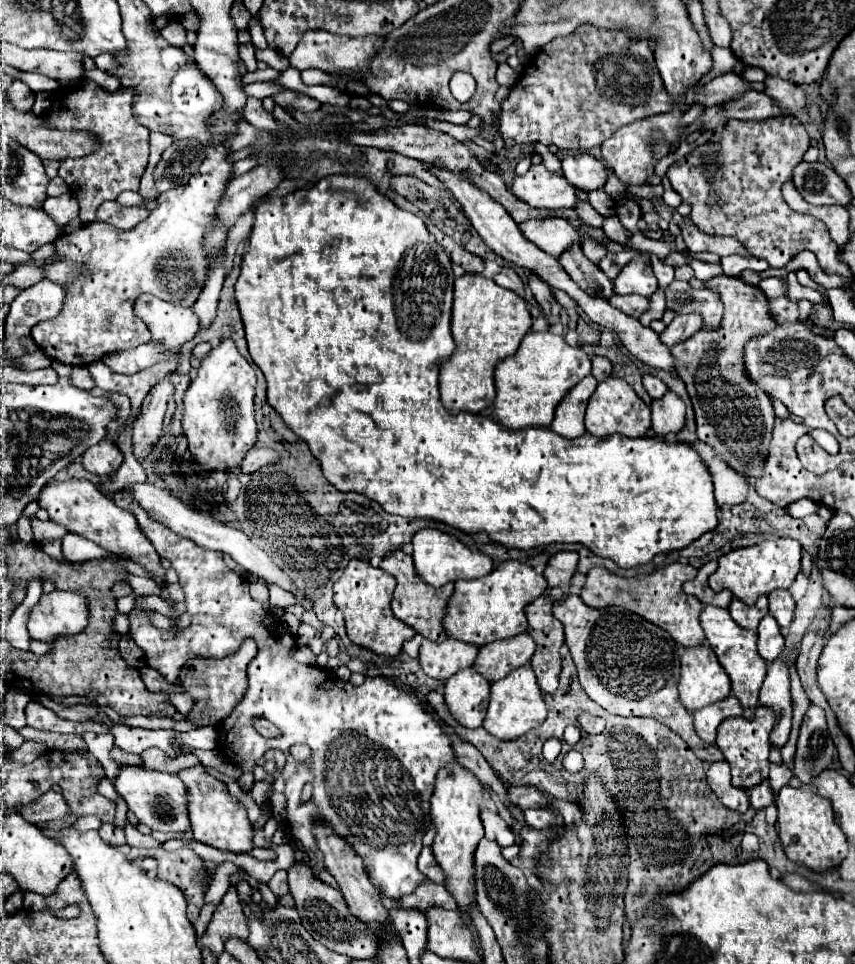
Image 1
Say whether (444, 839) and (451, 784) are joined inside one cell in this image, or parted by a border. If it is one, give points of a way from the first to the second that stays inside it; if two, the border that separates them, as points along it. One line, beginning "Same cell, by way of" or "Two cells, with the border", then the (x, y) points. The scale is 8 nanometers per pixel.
Same cell, by way of (448, 839), (443, 810)

